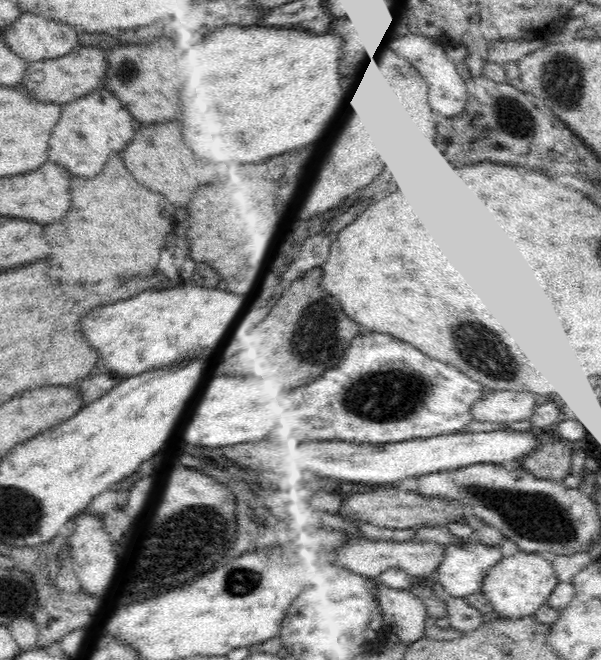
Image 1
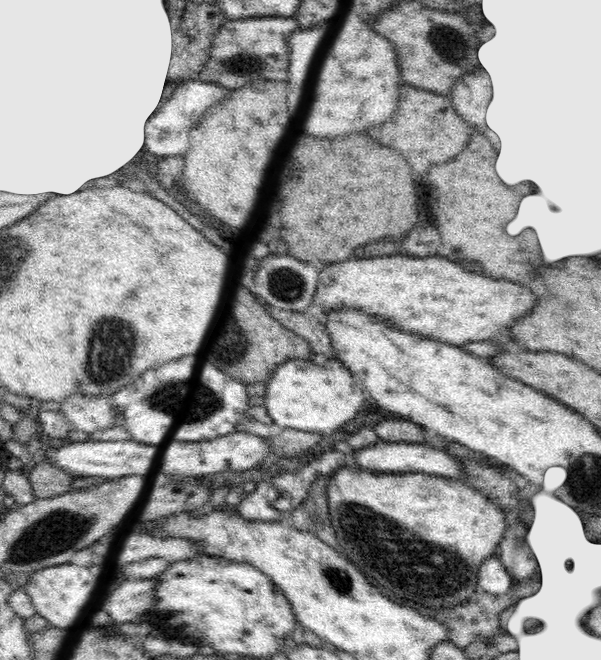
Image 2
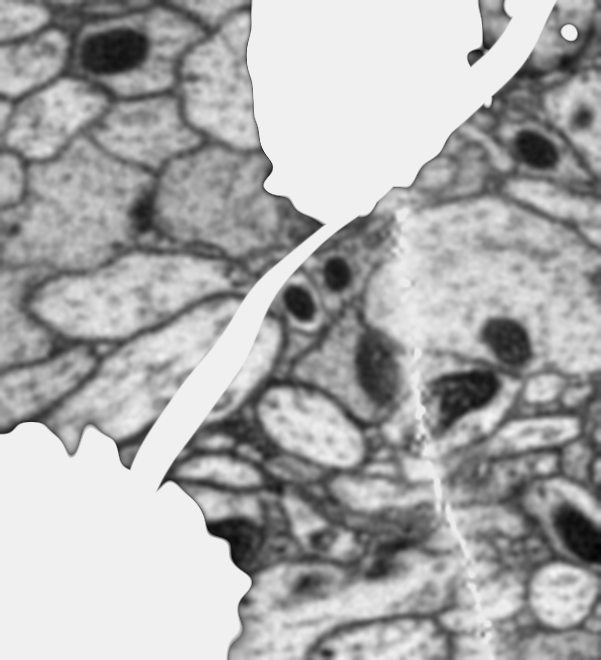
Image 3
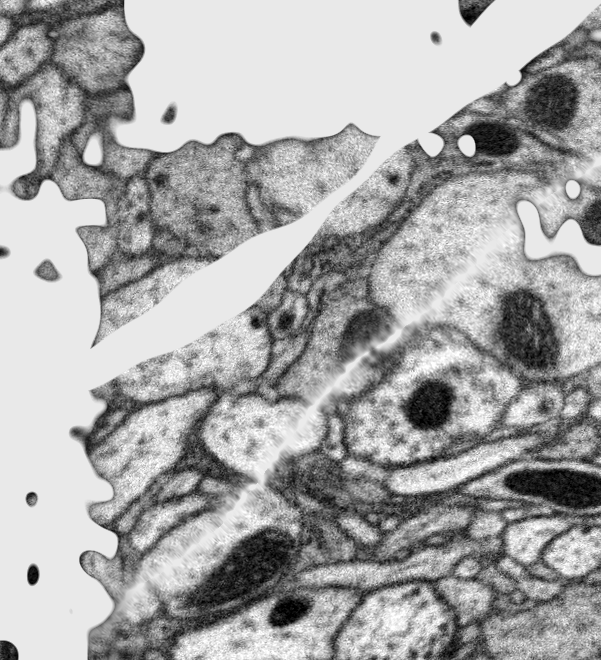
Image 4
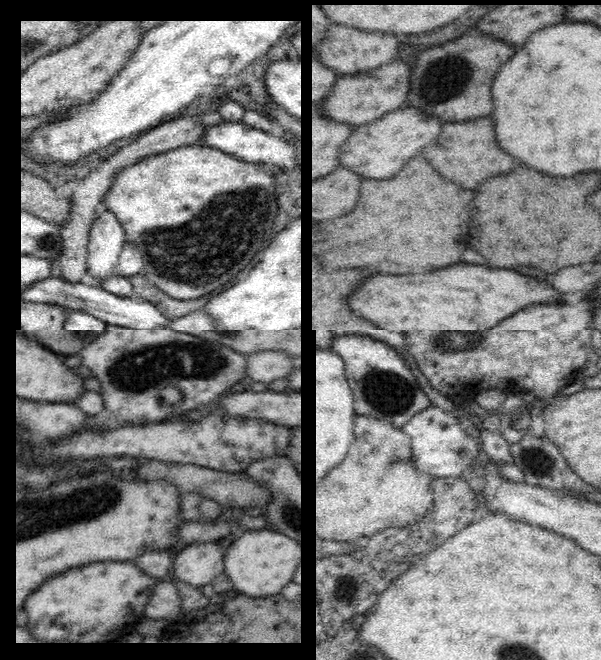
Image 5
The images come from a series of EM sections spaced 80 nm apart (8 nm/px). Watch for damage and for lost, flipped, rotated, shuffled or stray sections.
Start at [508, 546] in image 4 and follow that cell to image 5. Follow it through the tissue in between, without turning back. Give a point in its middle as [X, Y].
[200, 565]

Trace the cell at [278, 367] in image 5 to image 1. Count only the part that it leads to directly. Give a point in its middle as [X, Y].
[507, 406]

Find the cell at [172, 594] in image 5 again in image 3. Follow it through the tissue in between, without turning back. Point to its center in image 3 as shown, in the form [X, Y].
[469, 654]

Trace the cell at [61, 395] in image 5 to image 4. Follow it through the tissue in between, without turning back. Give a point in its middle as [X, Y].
[241, 432]

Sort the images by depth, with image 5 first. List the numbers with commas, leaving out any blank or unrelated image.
5, 3, 2, 1, 4

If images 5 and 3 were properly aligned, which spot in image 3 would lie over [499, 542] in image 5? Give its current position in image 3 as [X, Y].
[486, 223]

